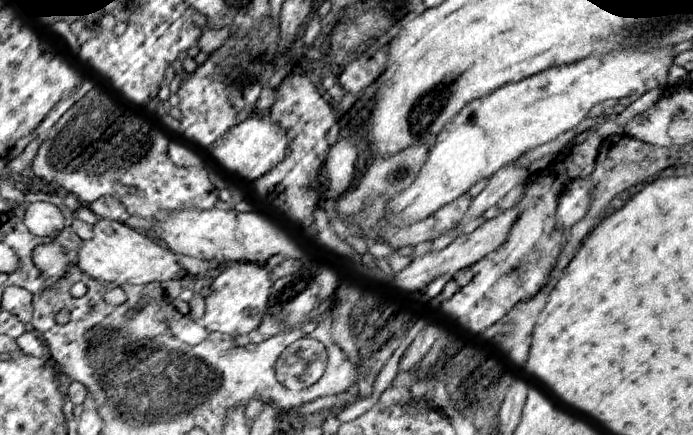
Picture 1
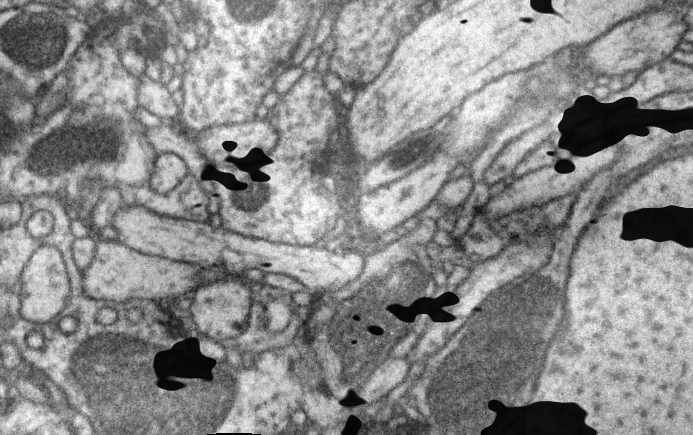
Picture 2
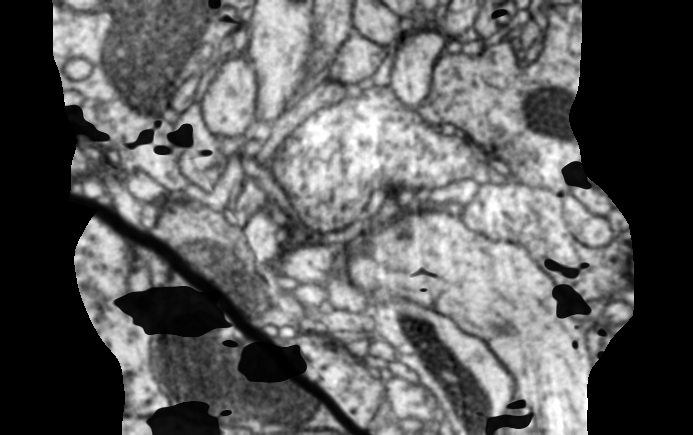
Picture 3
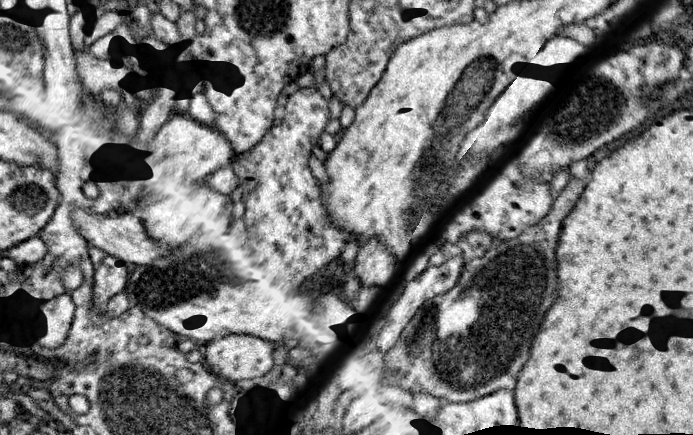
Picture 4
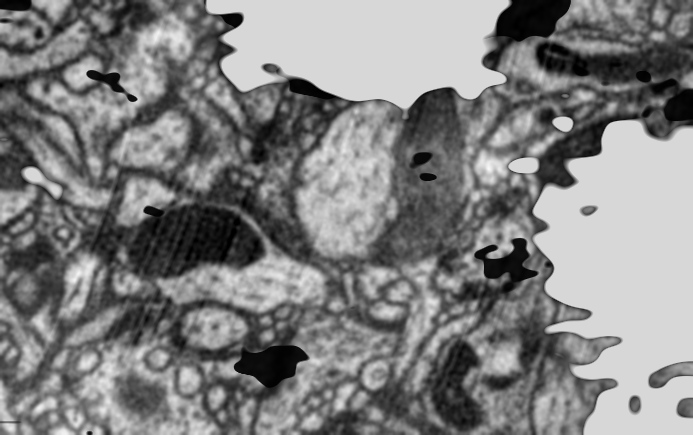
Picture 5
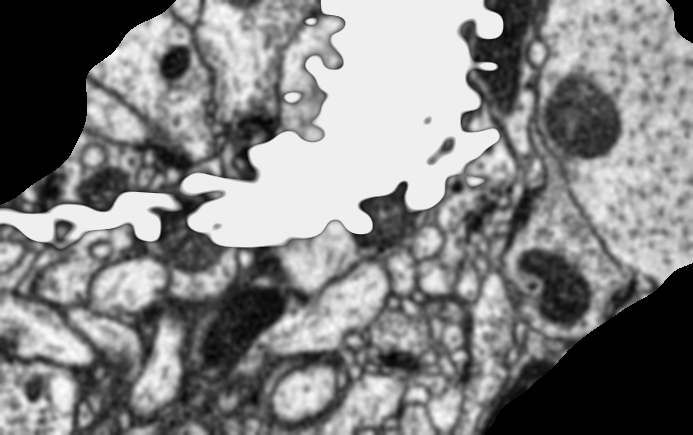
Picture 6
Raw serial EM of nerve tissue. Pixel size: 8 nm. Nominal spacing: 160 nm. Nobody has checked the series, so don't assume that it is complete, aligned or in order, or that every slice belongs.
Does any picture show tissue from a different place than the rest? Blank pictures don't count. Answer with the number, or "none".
none

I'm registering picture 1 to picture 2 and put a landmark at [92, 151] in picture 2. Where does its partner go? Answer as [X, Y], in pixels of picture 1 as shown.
[104, 132]

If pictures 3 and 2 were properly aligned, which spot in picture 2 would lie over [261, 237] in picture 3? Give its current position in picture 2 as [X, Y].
[341, 271]

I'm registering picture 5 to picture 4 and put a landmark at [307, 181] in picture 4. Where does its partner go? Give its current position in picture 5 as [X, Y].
[308, 163]

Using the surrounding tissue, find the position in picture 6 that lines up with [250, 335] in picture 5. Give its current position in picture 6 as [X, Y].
[342, 367]

